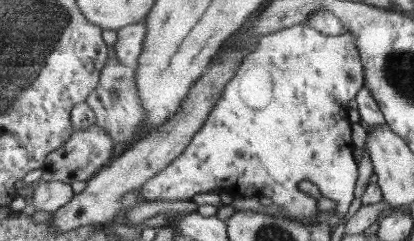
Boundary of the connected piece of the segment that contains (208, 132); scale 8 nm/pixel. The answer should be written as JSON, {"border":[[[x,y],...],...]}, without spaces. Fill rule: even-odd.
{"border":[[[303,23],[299,25],[295,25],[293,27],[288,27],[287,29],[282,29],[281,31],[276,31],[275,33],[271,33],[269,35],[263,36],[262,38],[257,41],[257,45],[255,45],[255,49],[252,52],[249,52],[247,57],[243,57],[245,61],[240,65],[239,69],[241,71],[237,71],[237,75],[229,81],[227,85],[229,87],[225,87],[223,90],[223,95],[217,100],[216,106],[213,108],[212,113],[208,117],[208,120],[205,122],[205,125],[200,129],[199,132],[196,133],[196,137],[192,139],[192,142],[189,144],[189,147],[185,149],[184,153],[180,155],[176,159],[176,161],[172,162],[172,165],[167,167],[165,171],[162,171],[159,175],[156,175],[156,177],[151,178],[143,187],[142,189],[139,189],[141,197],[145,199],[145,202],[153,203],[155,201],[161,201],[161,200],[171,200],[171,201],[177,201],[177,200],[191,200],[191,197],[195,197],[197,193],[207,193],[207,192],[231,192],[231,193],[237,193],[241,197],[269,197],[272,202],[275,203],[277,206],[281,207],[281,211],[279,213],[279,217],[283,217],[290,220],[293,220],[297,223],[301,223],[301,225],[315,225],[317,222],[315,221],[317,215],[319,215],[322,212],[319,212],[317,209],[317,199],[315,197],[311,197],[311,195],[308,195],[307,193],[303,193],[303,191],[299,190],[299,183],[301,181],[310,181],[311,183],[318,186],[318,189],[320,190],[320,193],[323,197],[326,197],[327,199],[333,200],[333,202],[336,203],[336,214],[339,216],[339,218],[342,219],[343,216],[347,215],[349,213],[349,207],[351,207],[351,203],[353,203],[353,199],[356,198],[356,187],[360,179],[360,165],[355,162],[355,153],[353,153],[354,146],[353,146],[353,129],[351,129],[351,122],[354,120],[354,115],[349,108],[349,103],[353,101],[353,99],[356,99],[357,94],[361,89],[365,87],[365,72],[364,72],[364,63],[362,61],[362,57],[360,54],[360,49],[357,47],[356,44],[356,37],[352,34],[351,28],[349,26],[346,27],[346,32],[341,35],[325,35],[322,31],[317,31],[315,28],[311,27],[308,23]]]}

